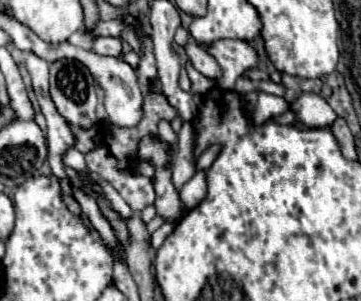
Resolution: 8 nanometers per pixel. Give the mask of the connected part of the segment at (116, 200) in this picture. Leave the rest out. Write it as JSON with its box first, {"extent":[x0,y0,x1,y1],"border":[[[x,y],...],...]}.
{"extent":[103,183,133,219],"border":[[[103,183],[103,193],[107,195],[107,199],[111,201],[111,205],[113,205],[113,209],[125,219],[125,217],[131,217],[133,215],[133,211],[131,211],[131,207],[125,203],[125,199],[111,187],[111,183]]]}

